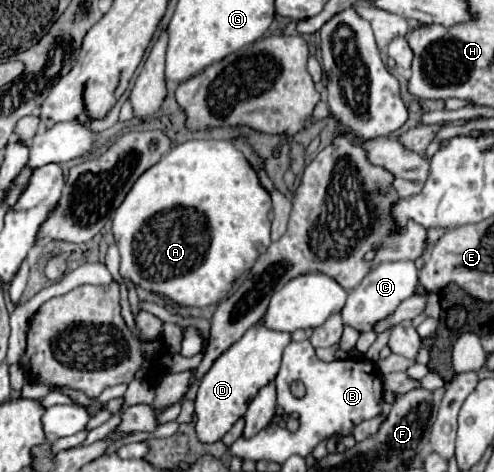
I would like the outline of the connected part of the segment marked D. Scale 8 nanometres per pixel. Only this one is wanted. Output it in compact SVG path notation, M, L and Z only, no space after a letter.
M257 322L251 326L241 340L237 340L233 346L229 346L211 366L211 370L203 376L201 386L197 390L195 400L195 428L201 442L217 442L225 436L225 432L247 412L249 400L269 384L281 364L283 348L291 342L289 332L275 332L263 326L263 322Z

